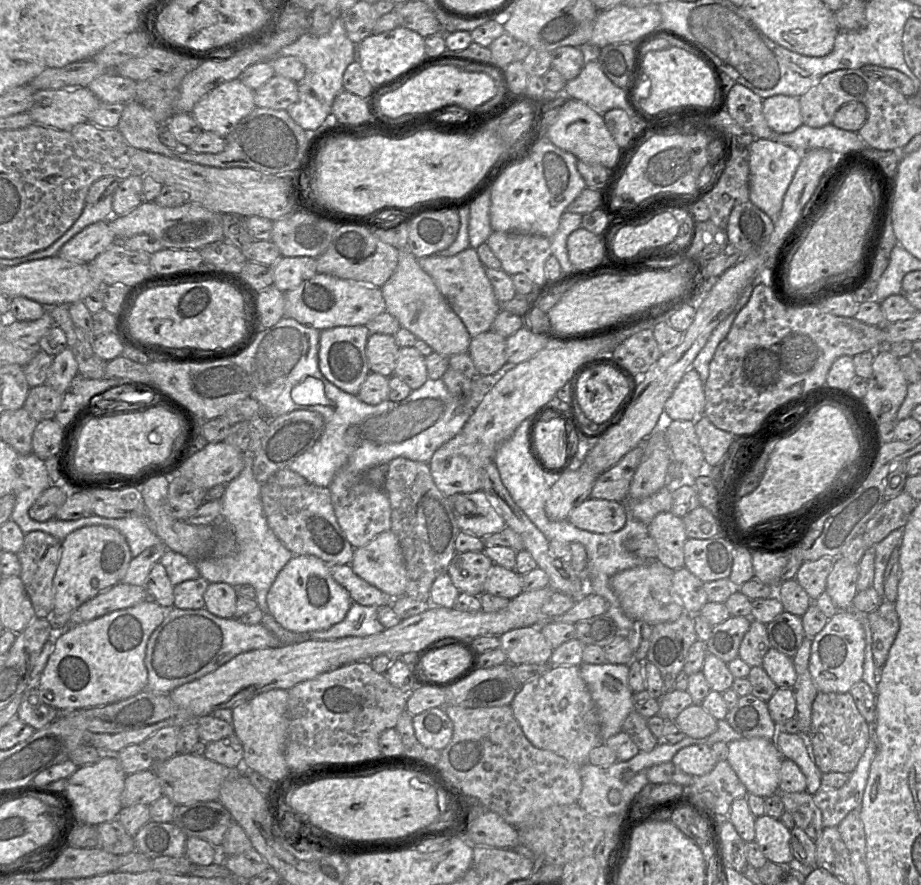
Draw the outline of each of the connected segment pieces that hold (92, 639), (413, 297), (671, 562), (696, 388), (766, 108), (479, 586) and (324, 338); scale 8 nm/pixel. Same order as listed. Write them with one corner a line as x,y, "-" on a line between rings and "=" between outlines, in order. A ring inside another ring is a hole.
152,599
58,631
54,649
38,679
38,690
57,710
116,703
146,689
148,639
163,622
166,609
=
400,250
398,266
381,287
386,312
394,316
400,326
425,341
434,352
445,357
466,353
471,336
464,323
453,311
433,279
420,267
419,260
408,250
=
661,512
652,519
647,528
648,535
657,545
656,560
672,570
683,567
684,544
688,539
683,517
672,512
=
689,368
664,406
665,420
695,421
704,414
704,384
698,372
=
780,94
763,99
763,114
776,134
790,133
803,125
799,97
=
484,551
456,553
447,574
460,593
480,596
493,565
=
366,325
335,327
320,333
319,369
328,381
346,393
357,395
371,372
366,356
366,344
370,334

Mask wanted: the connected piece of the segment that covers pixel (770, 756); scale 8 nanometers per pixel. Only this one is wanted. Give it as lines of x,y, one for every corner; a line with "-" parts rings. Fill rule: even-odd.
742,738
728,743
727,761
748,794
767,798
777,793
783,759
771,740

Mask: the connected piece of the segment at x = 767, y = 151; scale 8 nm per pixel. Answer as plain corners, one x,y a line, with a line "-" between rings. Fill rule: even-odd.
755,139
749,146
749,200
776,219
782,209
786,191
802,160
802,152
789,145
769,139

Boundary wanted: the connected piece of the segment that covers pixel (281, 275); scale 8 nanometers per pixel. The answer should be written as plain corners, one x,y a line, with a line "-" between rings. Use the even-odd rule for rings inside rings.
281,257
272,267
274,284
285,293
317,274
317,259
311,257

